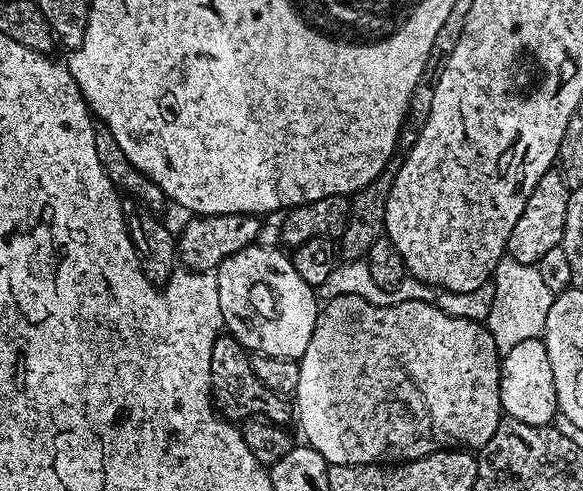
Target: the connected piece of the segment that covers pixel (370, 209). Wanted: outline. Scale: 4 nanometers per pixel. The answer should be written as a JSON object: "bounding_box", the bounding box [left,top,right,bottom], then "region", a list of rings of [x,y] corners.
{"bounding_box":[338,76,436,260],"region":[[[425,76],[420,79],[419,84],[414,88],[414,92],[408,101],[408,111],[404,117],[404,122],[400,126],[400,135],[396,141],[396,151],[390,156],[386,168],[370,184],[366,184],[350,198],[350,220],[346,220],[346,232],[338,240],[338,250],[345,259],[360,260],[365,257],[374,244],[374,240],[385,237],[384,217],[386,216],[386,200],[390,196],[390,188],[394,184],[394,176],[398,176],[398,168],[402,168],[404,157],[410,152],[412,145],[418,140],[426,120],[430,116],[430,108],[434,105],[434,92],[436,87],[431,77]]]}

